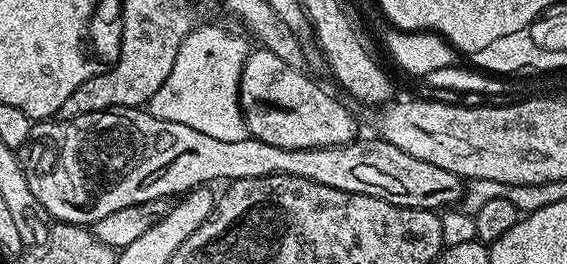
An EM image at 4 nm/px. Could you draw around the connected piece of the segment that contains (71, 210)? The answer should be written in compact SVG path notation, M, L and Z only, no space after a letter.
M121 106L77 118L37 121L32 127L30 144L19 151L18 157L25 172L26 184L30 186L30 192L34 192L38 204L42 204L49 219L69 222L75 226L91 227L98 220L102 220L102 216L118 212L118 208L168 200L173 196L186 194L198 186L213 184L212 182L219 178L235 180L271 174L302 176L302 180L314 180L318 184L326 184L326 188L374 196L378 200L386 200L390 204L398 204L411 210L440 212L443 211L443 206L455 207L463 198L465 179L454 172L446 172L446 168L438 168L438 164L426 164L426 160L418 160L418 156L410 156L410 152L394 148L394 144L379 136L363 138L348 142L345 146L297 150L278 148L274 144L266 144L261 138L251 136L227 142L214 140L214 136L206 136L206 132L194 132L194 128L186 128L186 124L158 120L158 116L149 114L147 109Z

